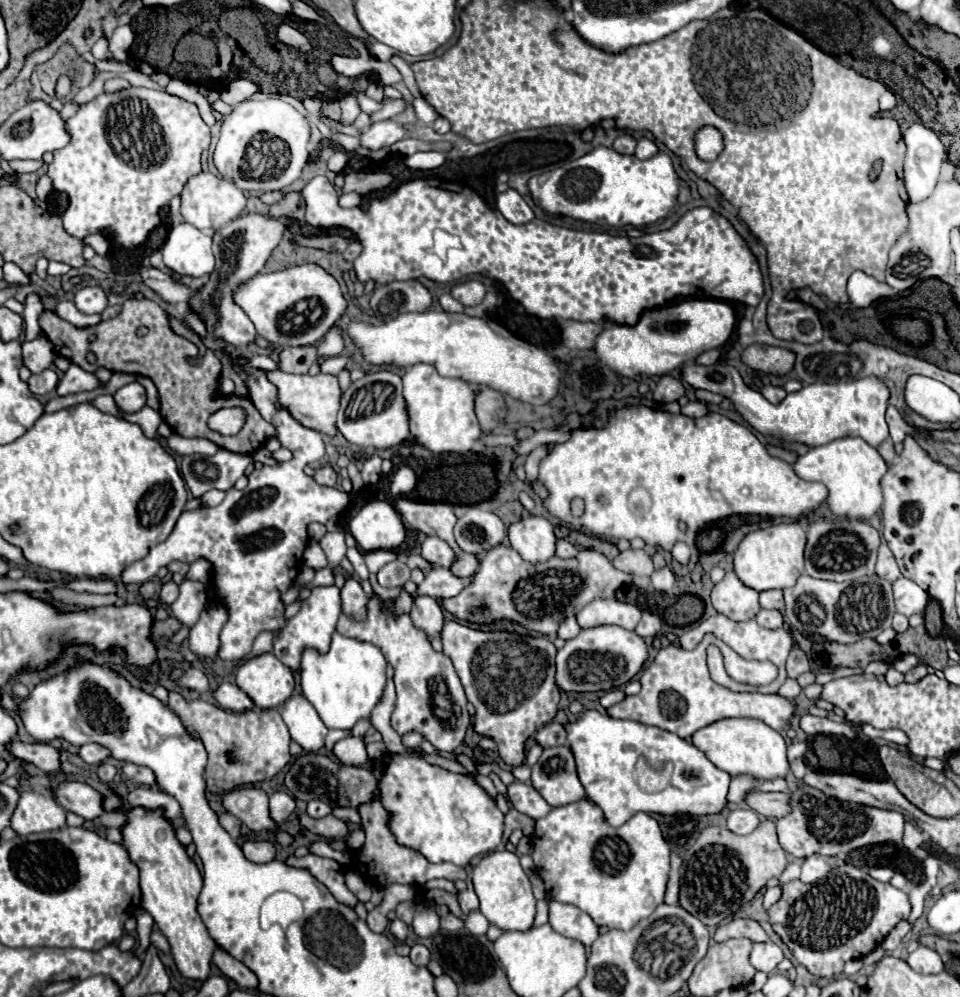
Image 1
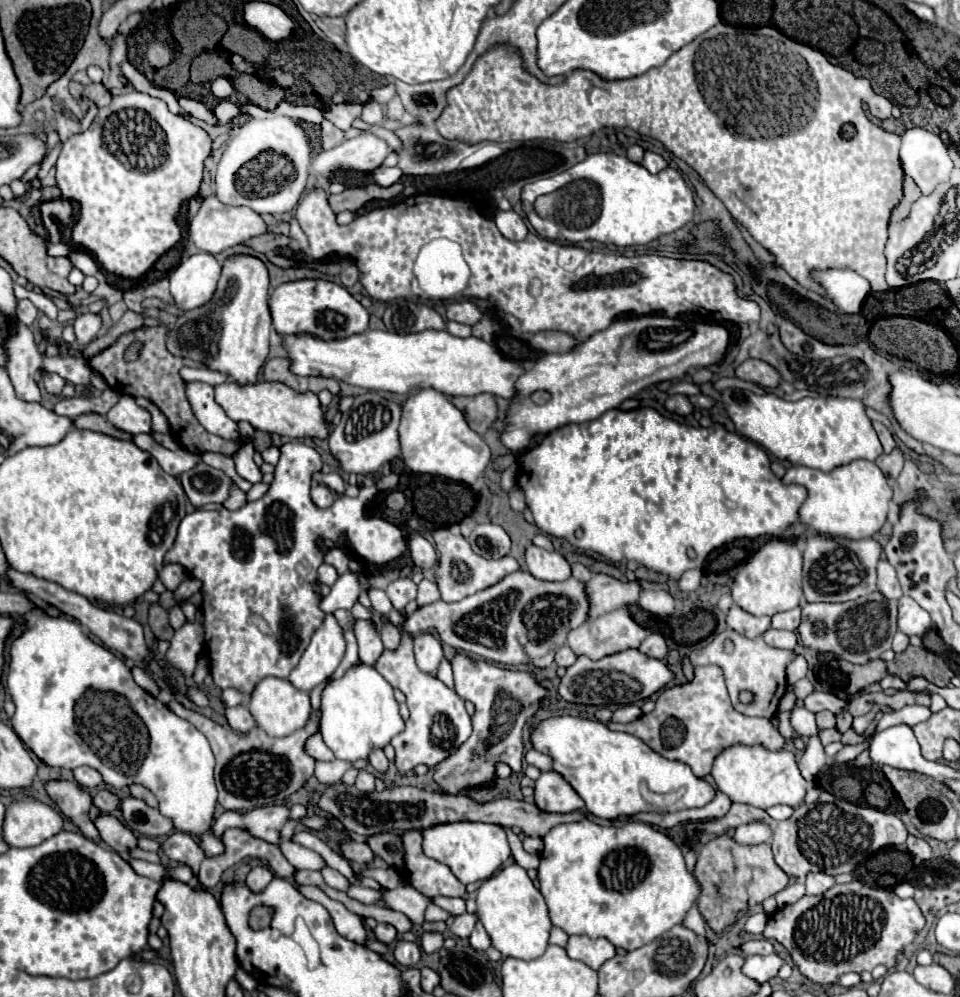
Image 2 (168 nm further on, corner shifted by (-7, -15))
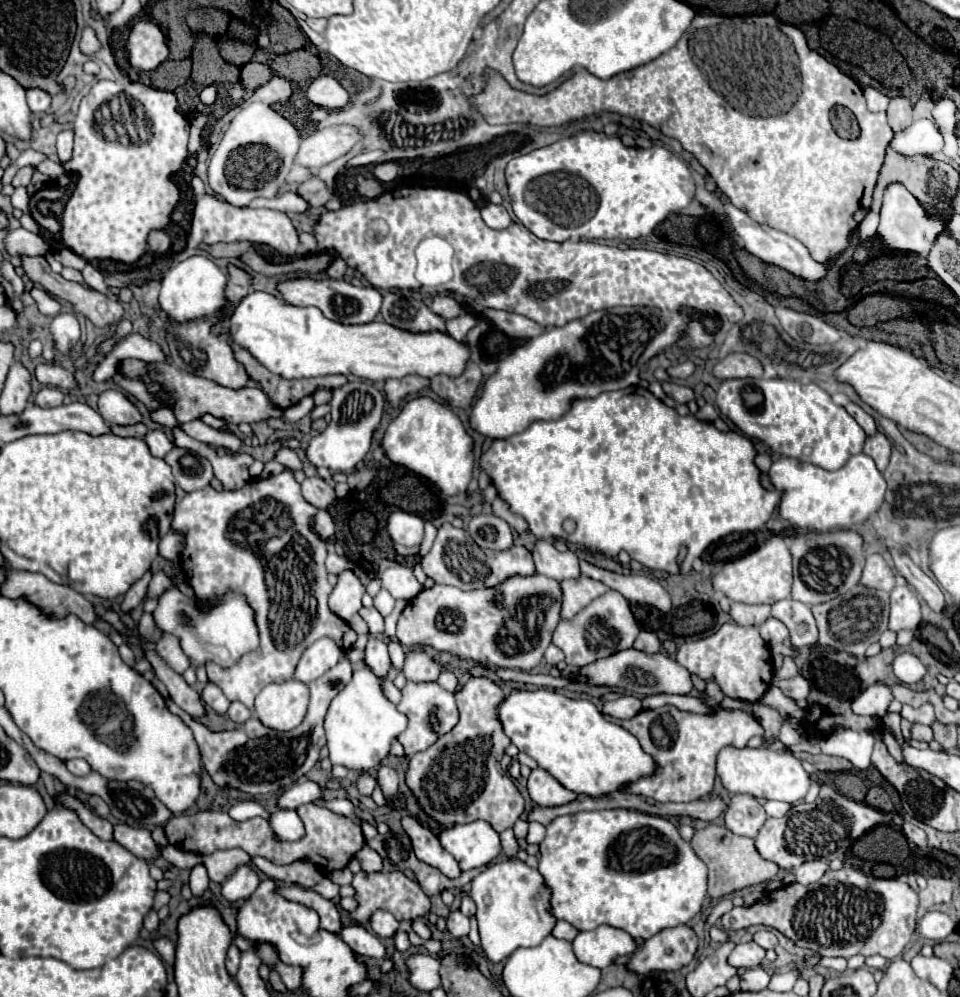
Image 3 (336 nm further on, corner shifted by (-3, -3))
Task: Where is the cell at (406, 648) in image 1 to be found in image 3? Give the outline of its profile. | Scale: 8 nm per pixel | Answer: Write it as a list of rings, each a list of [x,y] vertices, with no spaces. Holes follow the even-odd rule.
[[[407,682],[407,686],[401,692],[403,692],[403,698],[397,704],[397,710],[409,718],[409,724],[407,724],[405,732],[399,736],[399,742],[405,748],[405,756],[411,758],[415,752],[427,750],[439,736],[447,734],[457,724],[459,710],[455,708],[455,696],[447,690],[443,690],[437,682],[431,682],[431,684]],[[433,718],[435,718],[435,722],[433,722]]]

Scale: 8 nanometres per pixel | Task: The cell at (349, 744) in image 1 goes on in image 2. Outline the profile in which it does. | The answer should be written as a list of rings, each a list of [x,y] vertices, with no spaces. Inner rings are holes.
[[[359,770],[359,776],[357,776],[357,780],[355,780],[355,786],[357,786],[361,792],[375,790],[375,776],[373,776],[369,770]]]

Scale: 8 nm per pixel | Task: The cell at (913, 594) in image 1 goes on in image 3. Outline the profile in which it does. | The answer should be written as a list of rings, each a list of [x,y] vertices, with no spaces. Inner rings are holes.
[[[899,584],[891,592],[891,614],[889,614],[889,630],[917,630],[921,624],[921,606],[917,594]]]

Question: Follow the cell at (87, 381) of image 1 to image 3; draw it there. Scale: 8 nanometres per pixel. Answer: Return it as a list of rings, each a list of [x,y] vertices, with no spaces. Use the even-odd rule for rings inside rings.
[[[43,388],[37,392],[37,396],[33,398],[35,406],[41,408],[53,408],[53,406],[61,406],[63,404],[63,394],[57,388]]]

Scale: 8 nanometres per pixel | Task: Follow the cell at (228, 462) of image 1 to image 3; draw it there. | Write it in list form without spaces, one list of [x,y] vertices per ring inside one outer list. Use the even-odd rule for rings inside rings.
[[[175,446],[175,448],[165,456],[165,462],[171,466],[177,484],[179,484],[185,492],[201,490],[201,488],[205,488],[205,486],[211,482],[211,478],[213,478],[209,460],[203,458],[203,456],[199,456],[199,454],[195,454],[195,452],[189,452],[189,450],[183,450],[183,448],[177,448],[177,446]]]

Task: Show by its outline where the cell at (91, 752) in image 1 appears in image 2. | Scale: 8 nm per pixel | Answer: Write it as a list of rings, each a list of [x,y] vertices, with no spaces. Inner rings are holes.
[[[79,766],[73,770],[73,776],[75,780],[83,786],[83,788],[95,788],[95,786],[101,786],[103,784],[103,778],[101,774],[95,770],[95,768],[89,768],[89,766]]]

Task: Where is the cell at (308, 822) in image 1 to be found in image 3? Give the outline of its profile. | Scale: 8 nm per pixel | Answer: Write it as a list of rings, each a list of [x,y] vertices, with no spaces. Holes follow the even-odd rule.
[[[365,844],[363,850],[357,854],[357,860],[359,860],[363,872],[381,872],[381,870],[383,870],[383,860],[381,860],[381,856],[379,856],[375,850],[371,850],[367,844]]]

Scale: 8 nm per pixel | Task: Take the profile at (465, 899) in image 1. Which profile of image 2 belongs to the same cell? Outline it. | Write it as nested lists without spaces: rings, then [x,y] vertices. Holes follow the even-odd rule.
[[[469,912],[455,916],[455,922],[453,922],[453,926],[451,926],[453,936],[457,936],[457,938],[469,938],[469,934],[473,932],[477,920],[479,920],[477,914],[469,914]]]

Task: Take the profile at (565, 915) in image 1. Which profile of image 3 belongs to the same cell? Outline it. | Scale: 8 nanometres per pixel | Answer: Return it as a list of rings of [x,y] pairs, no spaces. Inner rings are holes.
[[[599,926],[591,932],[579,932],[573,940],[575,956],[595,968],[605,968],[617,956],[627,956],[635,948],[635,940],[625,930],[613,926]]]

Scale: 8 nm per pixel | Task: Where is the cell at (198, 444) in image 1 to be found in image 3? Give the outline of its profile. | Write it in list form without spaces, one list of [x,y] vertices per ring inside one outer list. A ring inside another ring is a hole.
[[[159,430],[147,432],[145,442],[147,442],[151,454],[157,456],[157,458],[163,458],[163,456],[165,456],[167,452],[171,452],[171,448],[173,448],[173,442],[171,442],[163,432],[159,432]]]

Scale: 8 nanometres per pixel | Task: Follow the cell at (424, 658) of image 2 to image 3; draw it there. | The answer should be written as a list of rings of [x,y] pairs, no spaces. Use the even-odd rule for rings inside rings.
[[[425,650],[407,652],[403,674],[409,682],[433,682],[439,678],[439,672],[439,664]]]

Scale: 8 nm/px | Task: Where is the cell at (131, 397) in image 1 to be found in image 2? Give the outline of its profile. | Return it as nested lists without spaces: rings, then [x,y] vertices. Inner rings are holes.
[[[121,396],[121,400],[107,412],[107,420],[129,434],[151,432],[151,412],[137,406],[131,396]]]

